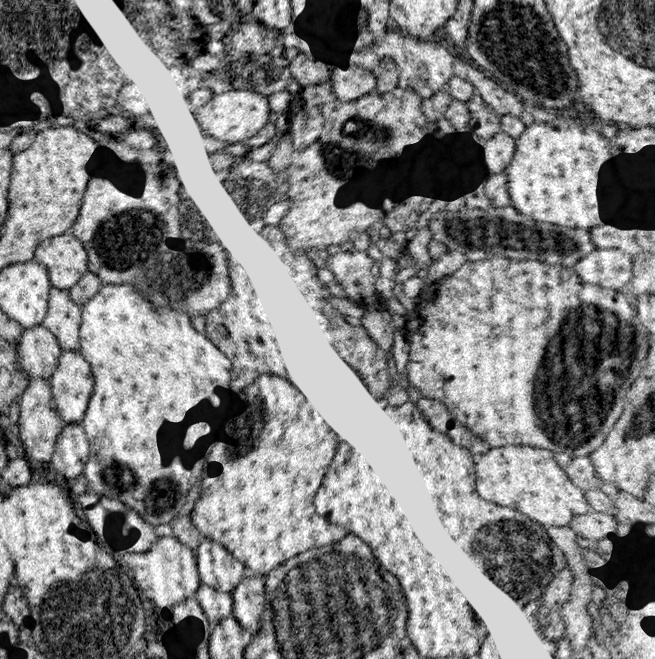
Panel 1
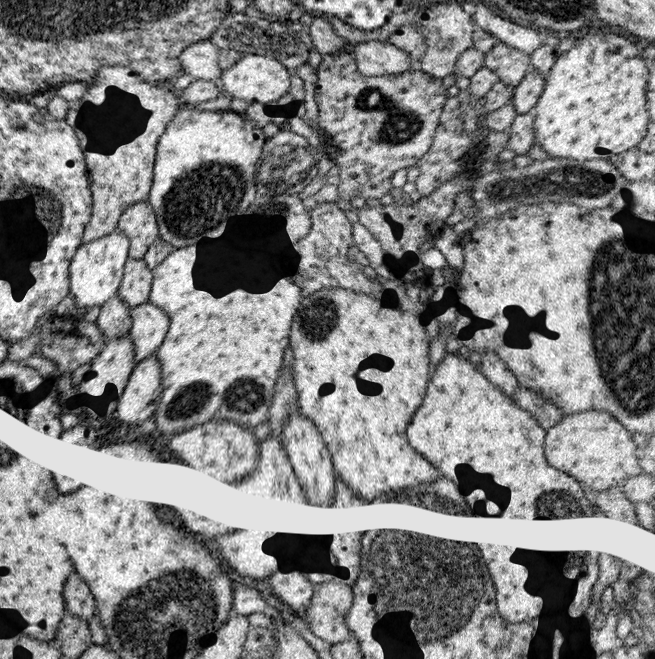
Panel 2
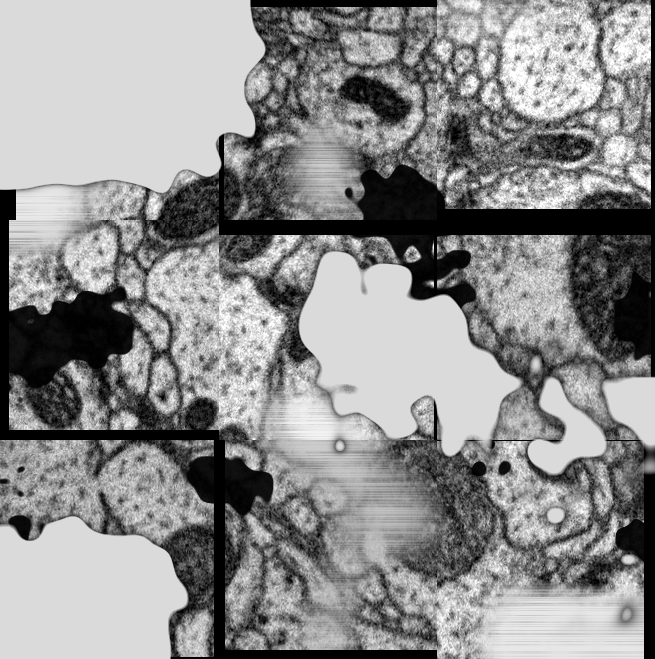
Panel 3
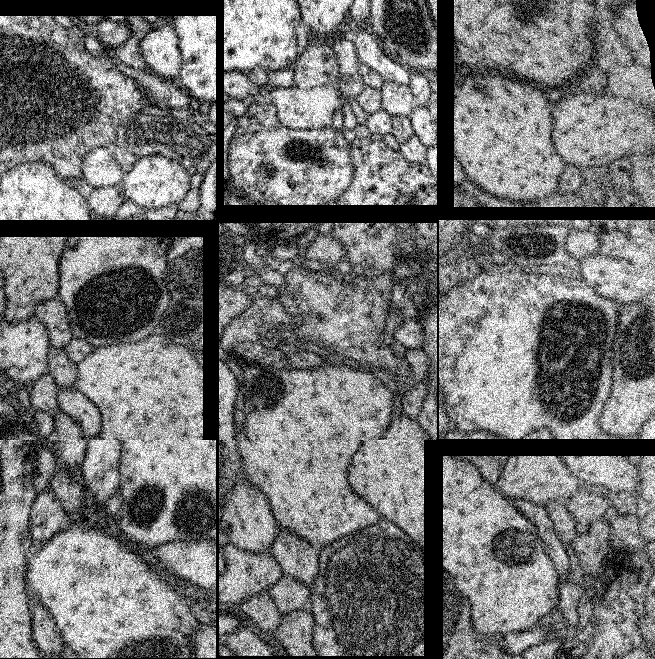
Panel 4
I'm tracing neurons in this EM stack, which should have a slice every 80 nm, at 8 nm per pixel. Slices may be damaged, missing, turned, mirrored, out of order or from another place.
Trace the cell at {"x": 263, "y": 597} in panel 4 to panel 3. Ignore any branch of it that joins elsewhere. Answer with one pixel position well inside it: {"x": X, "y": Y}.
{"x": 303, "y": 519}

